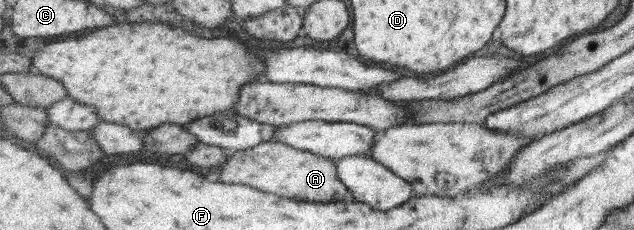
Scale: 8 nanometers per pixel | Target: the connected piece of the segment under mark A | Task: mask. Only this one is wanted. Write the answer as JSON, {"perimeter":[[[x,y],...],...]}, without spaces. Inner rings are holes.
{"perimeter":[[[267,141],[251,149],[233,152],[220,169],[218,181],[245,184],[284,198],[331,203],[343,201],[345,195],[349,193],[347,184],[339,178],[336,160],[309,151],[301,151],[285,142]]]}

